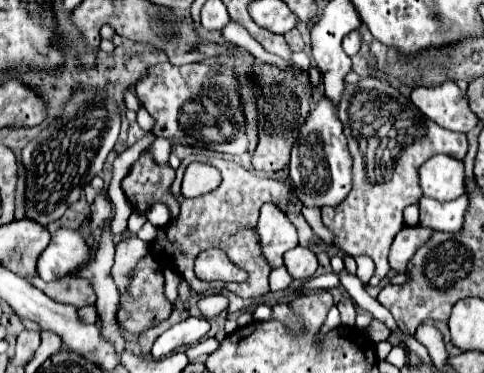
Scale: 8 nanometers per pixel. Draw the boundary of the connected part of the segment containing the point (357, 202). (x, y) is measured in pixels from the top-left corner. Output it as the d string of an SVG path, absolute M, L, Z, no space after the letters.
M363 77L355 85L351 83L345 85L345 91L341 95L337 109L339 109L339 119L343 123L343 133L349 141L349 153L353 159L353 187L339 205L321 207L321 221L335 235L333 245L347 255L369 255L375 261L375 277L369 281L373 287L377 287L391 269L387 263L387 255L395 235L405 225L403 209L411 203L417 203L419 197L423 195L419 187L419 173L417 173L419 167L427 159L439 153L455 157L455 159L463 159L467 153L467 137L463 133L447 131L439 127L437 123L427 121L415 109L415 105L411 105L409 99L405 103L395 103L395 99L401 99L401 89L393 89L389 83L377 77Z

